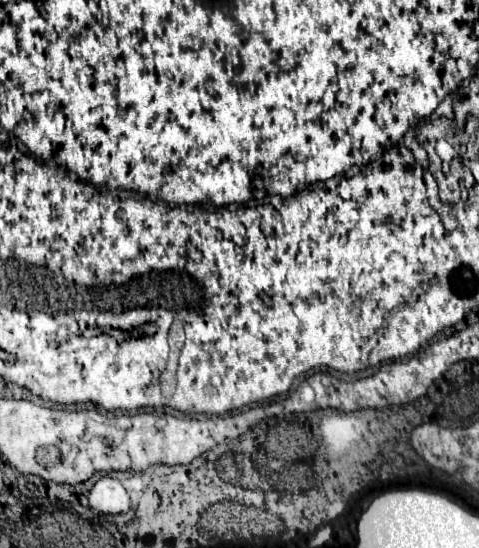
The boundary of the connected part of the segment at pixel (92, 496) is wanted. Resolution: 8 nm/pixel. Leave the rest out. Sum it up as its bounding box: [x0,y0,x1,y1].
[89,478,129,514]

